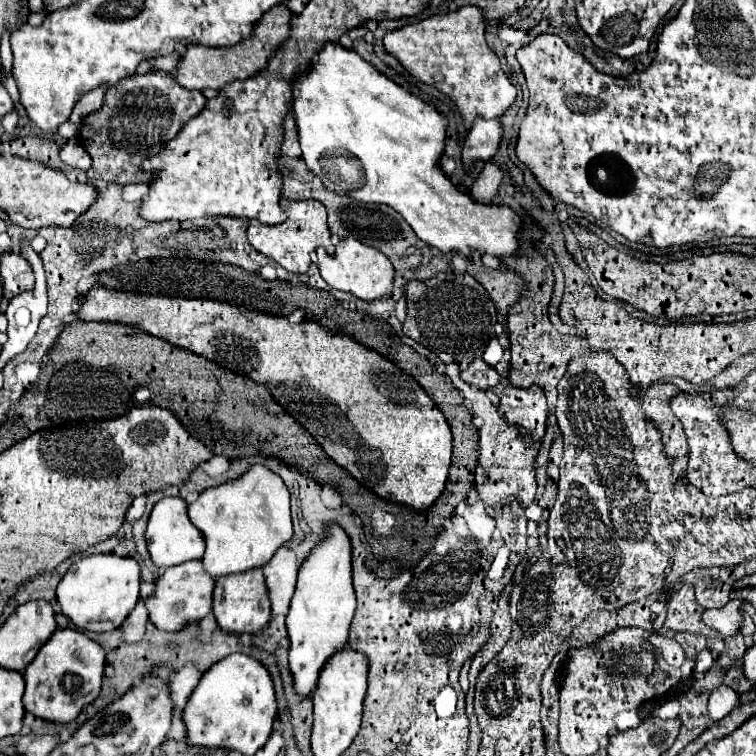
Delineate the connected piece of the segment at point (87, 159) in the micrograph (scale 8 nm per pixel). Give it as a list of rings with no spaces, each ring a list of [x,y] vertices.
[[[67,140],[65,146],[61,148],[61,160],[79,170],[89,170],[91,168],[91,156],[87,156],[85,148],[77,140]]]

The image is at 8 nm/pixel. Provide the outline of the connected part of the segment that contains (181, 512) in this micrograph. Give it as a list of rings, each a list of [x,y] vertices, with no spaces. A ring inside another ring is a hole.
[[[163,498],[153,506],[145,538],[147,538],[151,560],[159,568],[169,568],[169,566],[183,564],[187,560],[201,558],[205,552],[203,534],[191,524],[187,516],[187,502],[183,498]]]

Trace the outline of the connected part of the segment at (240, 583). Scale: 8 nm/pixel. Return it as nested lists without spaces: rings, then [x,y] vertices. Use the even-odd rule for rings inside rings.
[[[263,568],[217,578],[215,594],[213,594],[213,612],[221,630],[231,634],[235,632],[257,634],[271,620],[271,602],[269,602],[269,590],[265,584]]]

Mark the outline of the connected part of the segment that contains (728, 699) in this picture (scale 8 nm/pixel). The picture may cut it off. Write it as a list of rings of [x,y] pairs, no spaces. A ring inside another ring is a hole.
[[[717,686],[717,690],[713,690],[709,696],[709,704],[707,704],[709,718],[713,722],[725,718],[727,712],[737,704],[739,704],[739,694],[735,694],[729,686]]]

